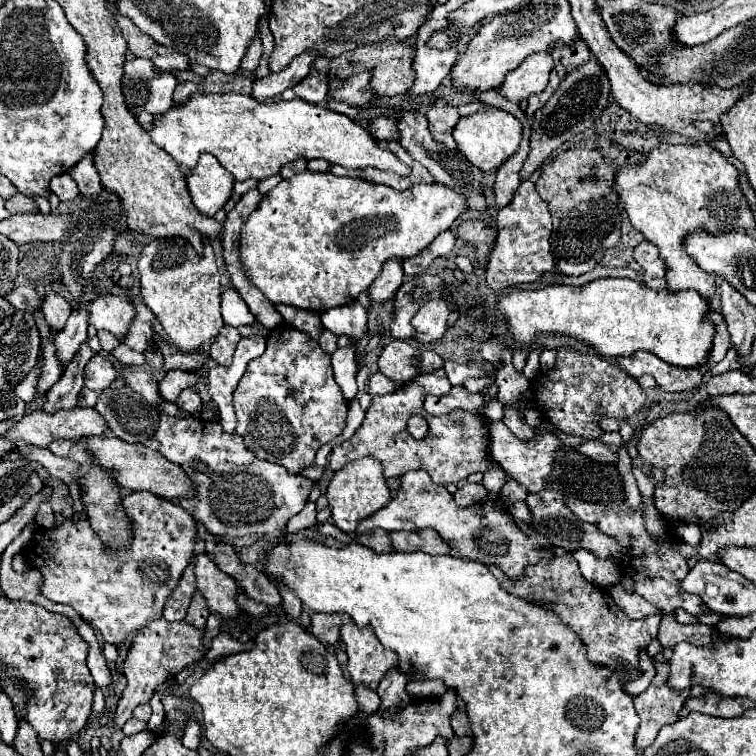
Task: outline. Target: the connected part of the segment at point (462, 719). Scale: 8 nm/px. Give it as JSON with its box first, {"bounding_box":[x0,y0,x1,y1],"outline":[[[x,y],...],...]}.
{"bounding_box":[451,709,473,737],"outline":[[[457,709],[453,715],[451,715],[451,727],[453,727],[453,731],[457,733],[457,735],[461,735],[461,737],[471,737],[473,733],[471,733],[471,725],[469,725],[469,721],[467,721],[467,713],[463,711],[463,709]]]}

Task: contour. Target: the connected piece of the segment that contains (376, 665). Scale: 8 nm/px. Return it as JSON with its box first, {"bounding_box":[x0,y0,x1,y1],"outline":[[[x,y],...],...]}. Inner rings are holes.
{"bounding_box":[341,617,399,689],"outline":[[[349,617],[343,619],[341,625],[341,641],[347,651],[347,671],[351,673],[351,681],[363,683],[371,689],[377,689],[379,681],[391,667],[397,667],[399,659],[391,649],[385,649],[375,637],[371,627],[357,627]]]}

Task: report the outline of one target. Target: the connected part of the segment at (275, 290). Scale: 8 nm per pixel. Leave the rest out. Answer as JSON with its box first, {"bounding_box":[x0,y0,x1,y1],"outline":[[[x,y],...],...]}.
{"bounding_box":[239,173,467,313],"outline":[[[299,173],[283,179],[271,189],[259,207],[243,223],[239,235],[239,263],[245,277],[271,301],[297,309],[323,313],[331,307],[347,305],[369,289],[387,259],[409,259],[423,251],[433,239],[447,231],[451,223],[467,211],[467,199],[453,189],[429,183],[395,191],[387,185],[375,185],[363,179],[335,177],[333,173]]]}

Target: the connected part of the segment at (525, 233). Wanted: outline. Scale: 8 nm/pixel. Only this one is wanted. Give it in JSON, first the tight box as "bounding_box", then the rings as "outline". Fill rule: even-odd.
{"bounding_box":[487,181,555,289],"outline":[[[523,181],[515,191],[509,205],[497,213],[497,243],[487,265],[487,285],[491,289],[505,289],[519,283],[539,281],[543,275],[555,271],[555,259],[551,255],[551,217],[545,201],[535,191],[531,181]]]}

